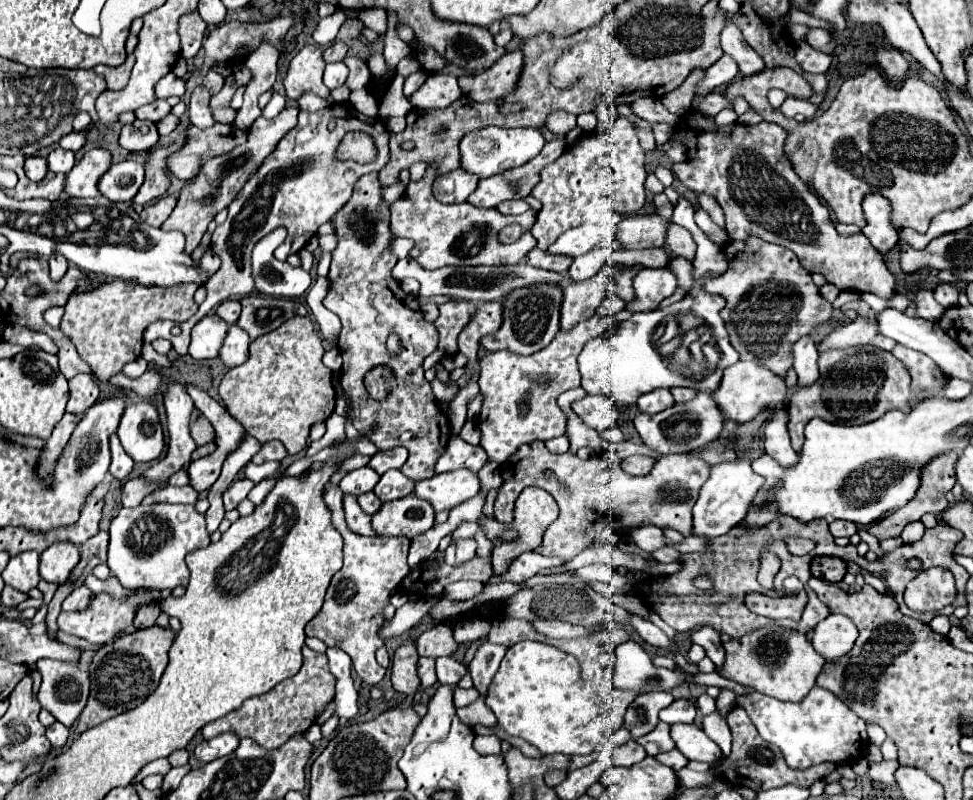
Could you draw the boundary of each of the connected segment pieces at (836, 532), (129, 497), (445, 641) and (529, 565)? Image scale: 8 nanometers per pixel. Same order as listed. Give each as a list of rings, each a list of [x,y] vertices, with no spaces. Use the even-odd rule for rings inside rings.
[[[831,521],[829,529],[833,537],[851,537],[857,533],[857,525],[851,521]]]
[[[129,479],[123,483],[121,489],[121,503],[123,507],[137,507],[145,495],[149,495],[155,489],[155,485],[147,485],[143,479]]]
[[[445,623],[435,625],[429,631],[423,631],[415,639],[417,651],[423,657],[441,657],[441,655],[451,655],[457,649],[457,643],[453,639],[453,629]]]
[[[527,551],[527,553],[519,555],[519,557],[513,561],[513,565],[509,567],[509,571],[507,571],[506,574],[492,576],[491,579],[487,581],[487,584],[499,584],[502,582],[519,583],[519,581],[523,581],[523,579],[533,577],[539,569],[555,567],[555,565],[563,565],[563,561],[551,559],[551,557],[543,557],[543,555],[535,553],[535,551]]]

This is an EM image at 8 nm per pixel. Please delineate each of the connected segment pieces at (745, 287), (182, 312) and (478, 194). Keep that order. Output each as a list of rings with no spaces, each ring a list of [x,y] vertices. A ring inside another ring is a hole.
[[[747,237],[745,241],[729,243],[723,251],[729,251],[725,255],[727,271],[717,277],[703,277],[701,285],[707,293],[717,293],[727,301],[721,309],[721,317],[729,331],[731,345],[741,355],[741,361],[761,363],[775,375],[785,377],[793,365],[793,345],[801,337],[811,335],[815,327],[827,323],[831,319],[833,305],[819,295],[815,285],[803,287],[803,293],[801,289],[787,293],[793,295],[791,303],[787,303],[787,307],[779,305],[779,283],[791,289],[789,275],[811,275],[799,265],[795,253],[783,249],[781,245],[761,241],[759,237]]]
[[[109,279],[93,291],[73,293],[69,297],[59,329],[75,343],[79,357],[91,367],[91,373],[97,377],[97,381],[109,385],[111,377],[119,375],[125,363],[141,357],[145,325],[157,319],[187,321],[197,311],[193,301],[195,289],[195,283],[157,289],[157,285],[125,285],[121,279]]]
[[[565,139],[545,143],[541,153],[521,167],[503,171],[499,175],[479,179],[477,189],[469,195],[467,203],[475,207],[497,207],[505,199],[523,199],[539,183],[539,173],[545,165],[553,163],[567,149]]]

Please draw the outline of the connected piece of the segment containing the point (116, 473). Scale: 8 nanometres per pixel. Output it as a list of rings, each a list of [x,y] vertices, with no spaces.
[[[113,433],[111,435],[111,467],[109,467],[109,473],[115,479],[125,479],[129,475],[129,471],[133,469],[133,463],[135,461],[131,461],[131,457],[123,451],[119,437]]]

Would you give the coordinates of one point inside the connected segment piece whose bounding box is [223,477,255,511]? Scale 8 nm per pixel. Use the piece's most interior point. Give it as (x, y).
(238, 491)

